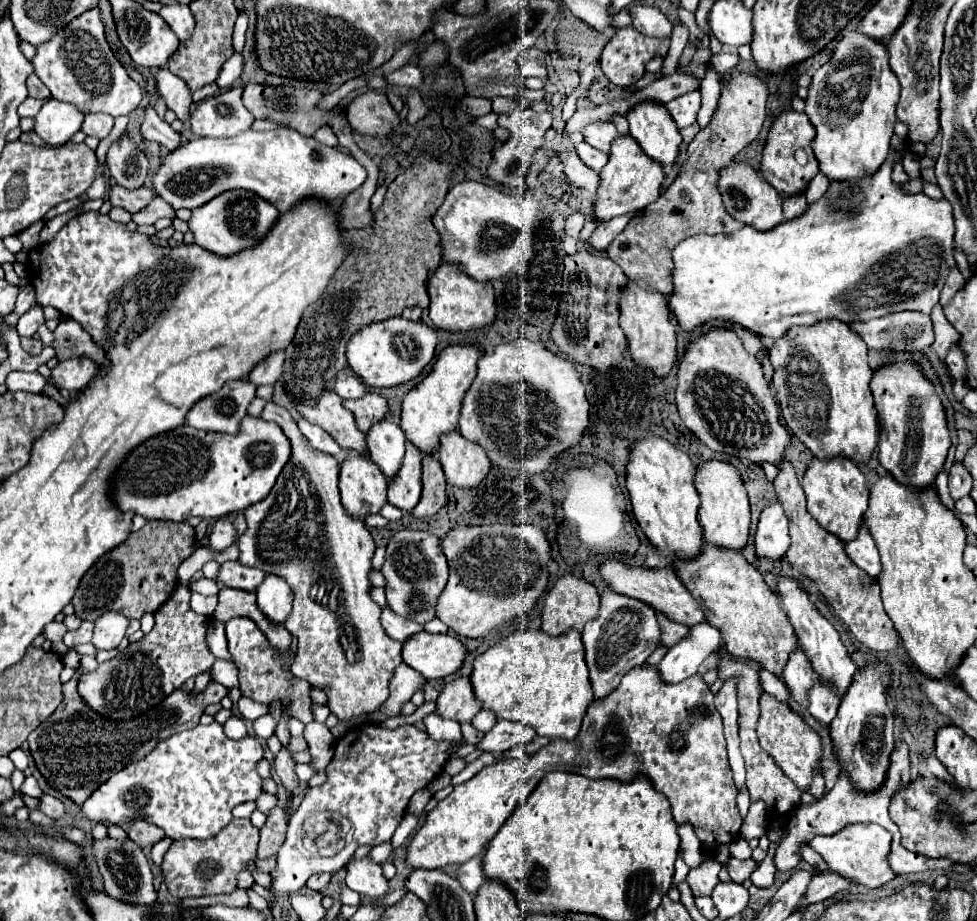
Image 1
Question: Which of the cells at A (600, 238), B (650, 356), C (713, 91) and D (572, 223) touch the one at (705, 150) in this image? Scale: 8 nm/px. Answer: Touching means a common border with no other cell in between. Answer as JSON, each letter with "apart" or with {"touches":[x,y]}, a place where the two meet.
{"A":{"touches":[619,233]},"B":{"touches":[648,288]},"C":{"touches":[716,106]},"D":"apart"}

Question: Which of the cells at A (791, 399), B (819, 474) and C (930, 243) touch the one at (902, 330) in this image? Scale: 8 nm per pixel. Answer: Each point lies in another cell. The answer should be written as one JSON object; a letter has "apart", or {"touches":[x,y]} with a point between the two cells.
{"A":{"touches":[858,336]},"B":"apart","C":{"touches":[888,314]}}

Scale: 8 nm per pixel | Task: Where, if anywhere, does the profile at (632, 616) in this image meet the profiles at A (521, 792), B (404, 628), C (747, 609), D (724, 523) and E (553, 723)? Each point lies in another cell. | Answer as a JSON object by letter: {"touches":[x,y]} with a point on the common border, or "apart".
{"A":{"touches":[619,683]},"B":"apart","C":"apart","D":"apart","E":{"touches":[587,666]}}

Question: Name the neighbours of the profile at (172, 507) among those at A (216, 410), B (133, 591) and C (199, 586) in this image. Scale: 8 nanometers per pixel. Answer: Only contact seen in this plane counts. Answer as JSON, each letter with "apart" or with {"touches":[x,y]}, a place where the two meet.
{"A":{"touches":[216,431]},"B":{"touches":[166,520]},"C":"apart"}

